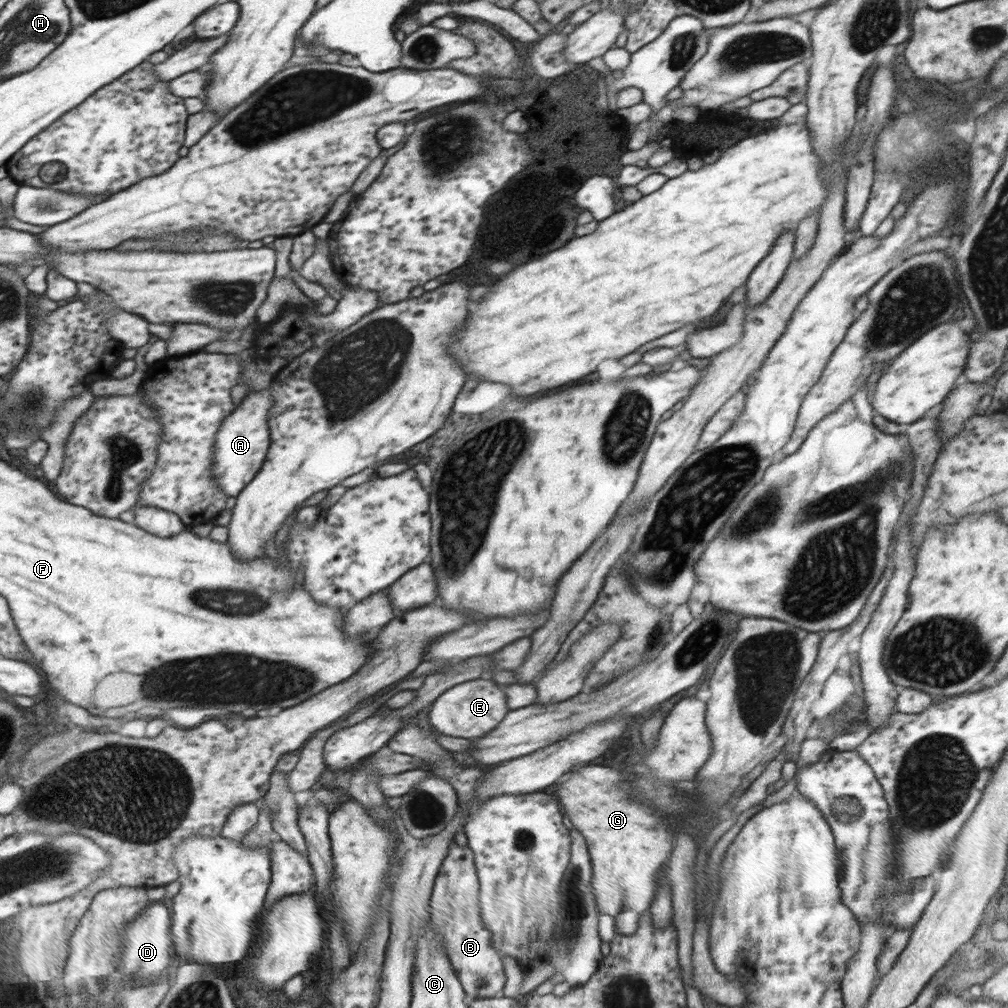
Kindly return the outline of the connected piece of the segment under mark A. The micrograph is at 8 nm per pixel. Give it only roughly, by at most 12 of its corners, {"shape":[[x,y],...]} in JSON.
{"shape":[[270,387],[224,421],[213,476],[236,496],[265,463]]}

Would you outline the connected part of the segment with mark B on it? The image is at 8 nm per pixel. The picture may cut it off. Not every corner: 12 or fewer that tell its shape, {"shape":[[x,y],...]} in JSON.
{"shape":[[449,844],[431,926],[468,996],[502,994],[474,853]]}

